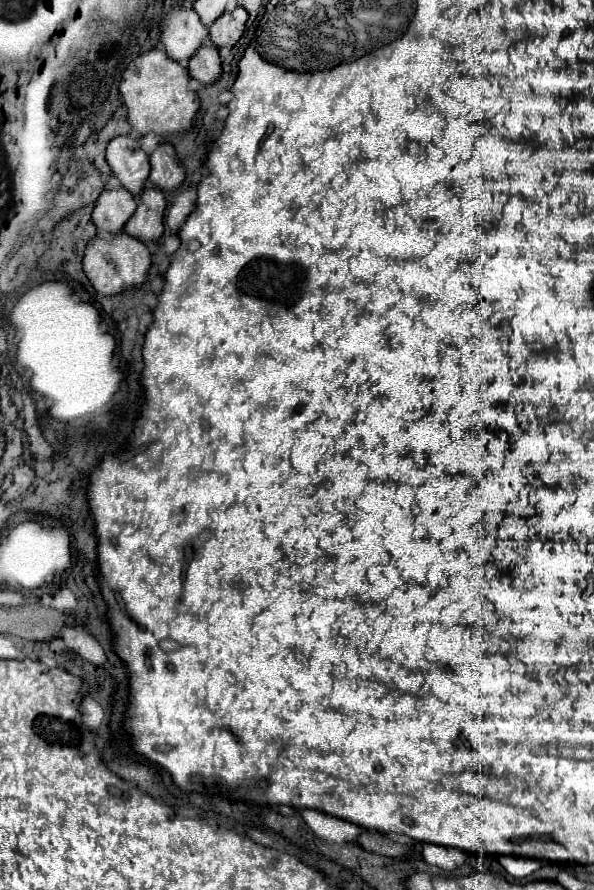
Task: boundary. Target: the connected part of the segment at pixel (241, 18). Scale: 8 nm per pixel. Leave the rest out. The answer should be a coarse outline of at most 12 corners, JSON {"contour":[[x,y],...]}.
{"contour":[[225,11],[209,31],[217,47],[233,47],[245,33],[249,13]]}

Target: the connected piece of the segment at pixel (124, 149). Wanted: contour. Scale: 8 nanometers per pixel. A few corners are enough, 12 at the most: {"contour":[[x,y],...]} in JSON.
{"contour":[[135,135],[107,145],[107,163],[119,183],[141,195],[151,171]]}

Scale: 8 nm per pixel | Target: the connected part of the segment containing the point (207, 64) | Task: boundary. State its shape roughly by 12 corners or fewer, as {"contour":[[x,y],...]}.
{"contour":[[203,45],[189,61],[189,75],[203,85],[221,77],[217,47]]}

